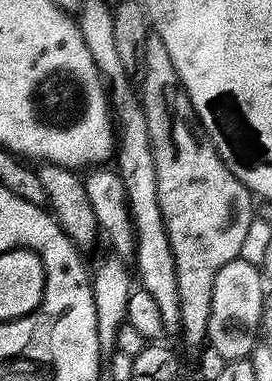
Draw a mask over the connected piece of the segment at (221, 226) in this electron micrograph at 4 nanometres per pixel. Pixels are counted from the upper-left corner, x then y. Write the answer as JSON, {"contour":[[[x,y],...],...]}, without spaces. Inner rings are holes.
{"contour":[[[156,32],[150,33],[149,35],[149,39],[147,40],[147,53],[143,56],[143,60],[145,71],[139,76],[139,97],[143,112],[147,116],[147,132],[151,140],[153,159],[155,160],[155,180],[159,188],[159,212],[163,216],[163,224],[167,228],[167,240],[171,240],[171,256],[175,256],[175,284],[179,287],[179,320],[181,321],[179,338],[180,341],[185,341],[189,346],[201,348],[206,345],[209,337],[211,292],[215,292],[215,276],[219,276],[219,271],[225,265],[231,264],[231,260],[241,257],[243,240],[247,240],[247,228],[251,228],[255,217],[255,211],[253,211],[255,198],[249,189],[235,176],[235,172],[231,172],[231,168],[227,168],[227,164],[219,156],[215,144],[209,139],[209,133],[201,127],[199,116],[191,104],[191,96],[187,96],[187,88],[183,88],[183,80],[179,76],[179,72],[175,72],[175,64],[171,64],[171,55],[167,52],[167,44],[163,44],[163,40]]]}

